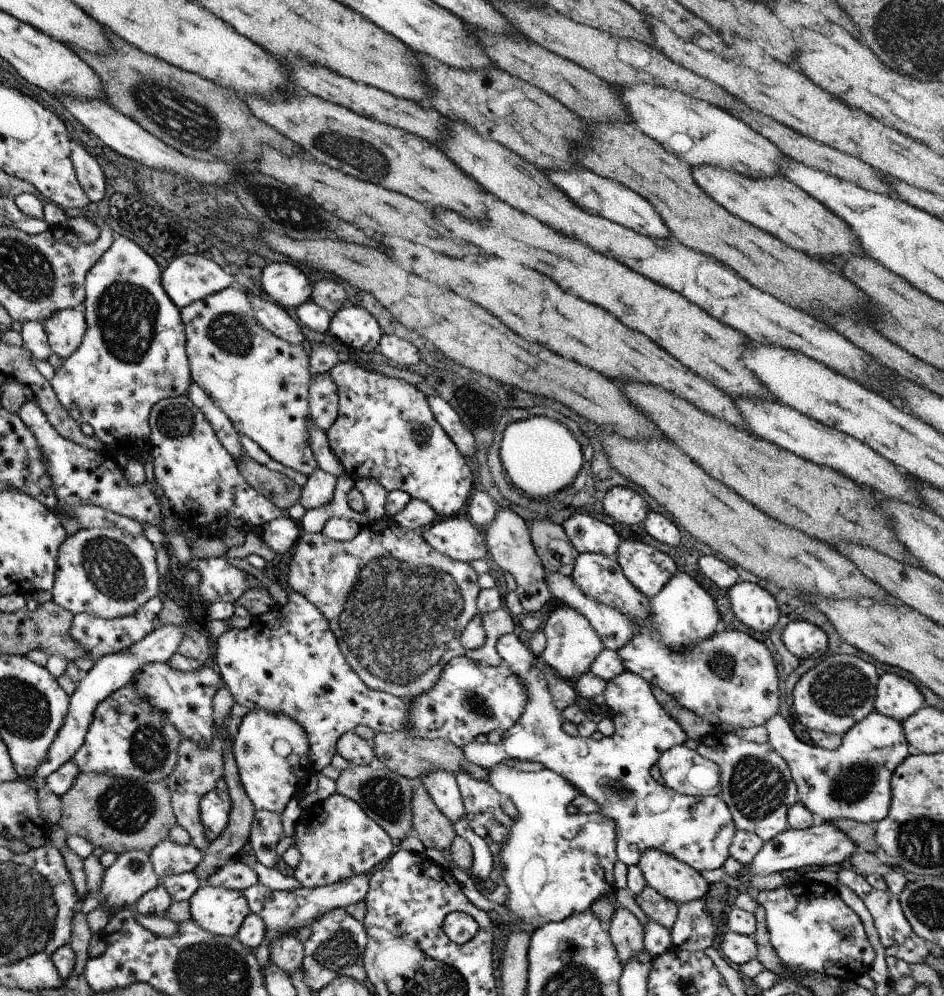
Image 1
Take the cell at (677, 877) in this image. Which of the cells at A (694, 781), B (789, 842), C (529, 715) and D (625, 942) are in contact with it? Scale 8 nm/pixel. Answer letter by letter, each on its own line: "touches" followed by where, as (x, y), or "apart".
A: apart
B: apart
C: touches (669, 855)
D: apart

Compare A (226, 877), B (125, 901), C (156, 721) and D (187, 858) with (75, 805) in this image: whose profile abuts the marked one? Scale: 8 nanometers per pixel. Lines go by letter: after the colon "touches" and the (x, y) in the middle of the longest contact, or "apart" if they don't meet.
A: apart
B: touches (134, 849)
C: touches (122, 776)
D: touches (156, 845)

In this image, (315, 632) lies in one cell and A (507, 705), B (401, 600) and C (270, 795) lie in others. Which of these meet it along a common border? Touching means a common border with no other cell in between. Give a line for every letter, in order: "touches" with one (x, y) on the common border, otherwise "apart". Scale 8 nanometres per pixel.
A: touches (411, 716)
B: touches (341, 650)
C: touches (297, 723)

